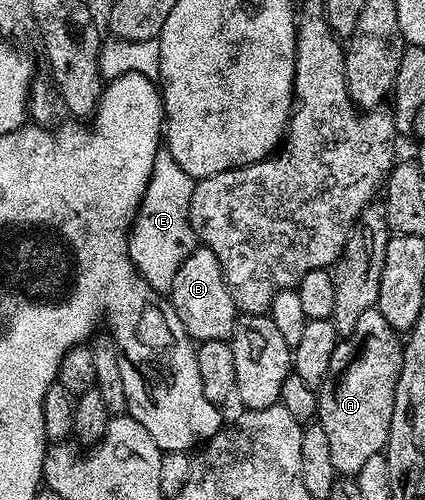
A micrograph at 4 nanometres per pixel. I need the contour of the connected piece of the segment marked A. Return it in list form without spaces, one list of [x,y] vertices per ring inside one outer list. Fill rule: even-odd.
[[[375,307],[360,315],[356,327],[334,349],[330,374],[317,390],[316,421],[328,434],[334,472],[343,478],[357,478],[365,460],[385,450],[396,379],[400,379],[403,344],[399,330],[392,328]]]

